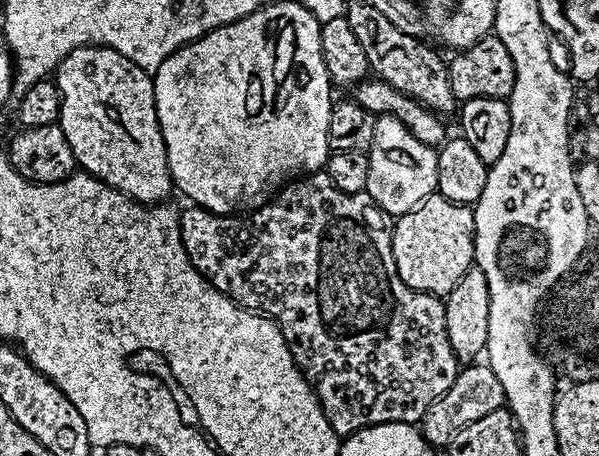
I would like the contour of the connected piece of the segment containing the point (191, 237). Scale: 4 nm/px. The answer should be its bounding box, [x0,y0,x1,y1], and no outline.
[179,170,461,438]

